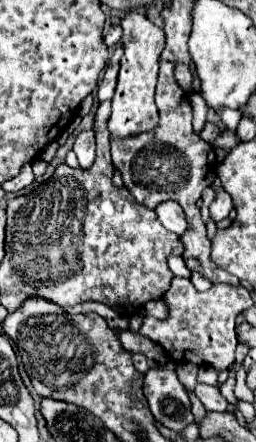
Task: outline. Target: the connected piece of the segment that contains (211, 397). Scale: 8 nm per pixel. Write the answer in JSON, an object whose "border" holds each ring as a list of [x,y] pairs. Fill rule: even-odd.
{"border":[[[197,384],[195,386],[195,394],[197,398],[203,402],[203,406],[207,410],[225,410],[227,408],[227,400],[219,394],[219,386],[209,386],[209,384]]]}

